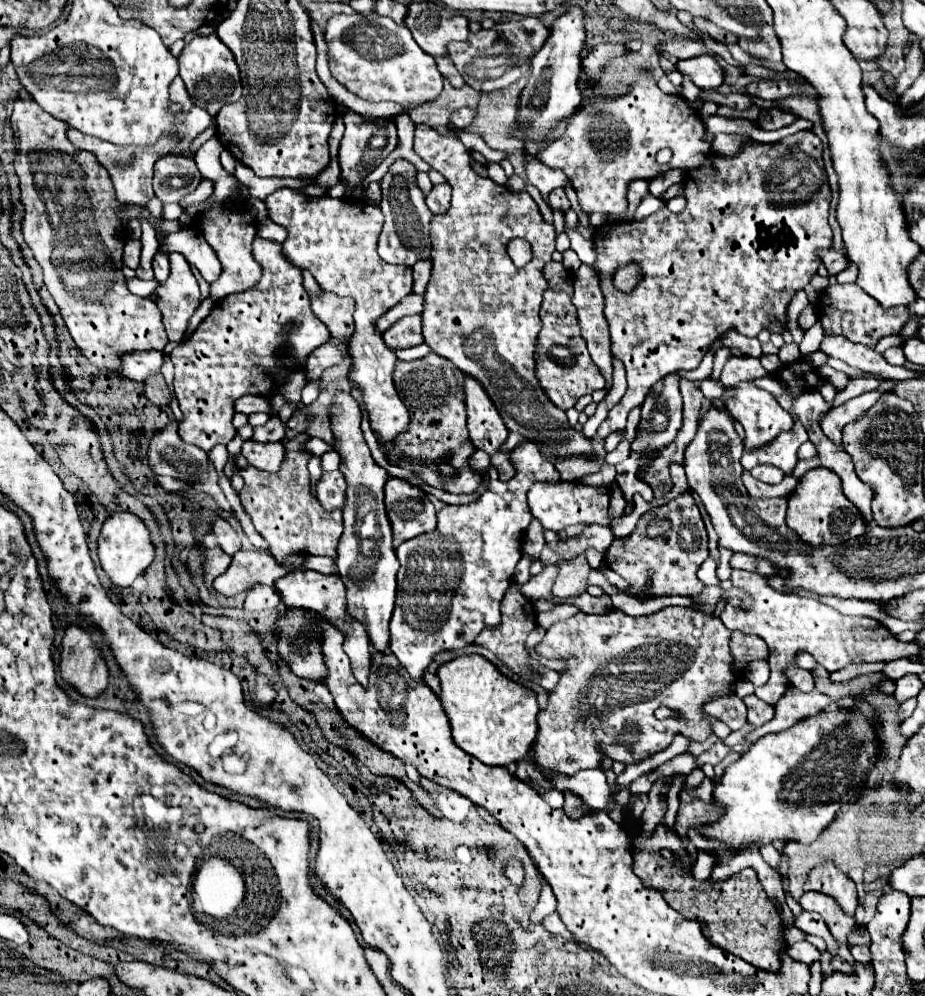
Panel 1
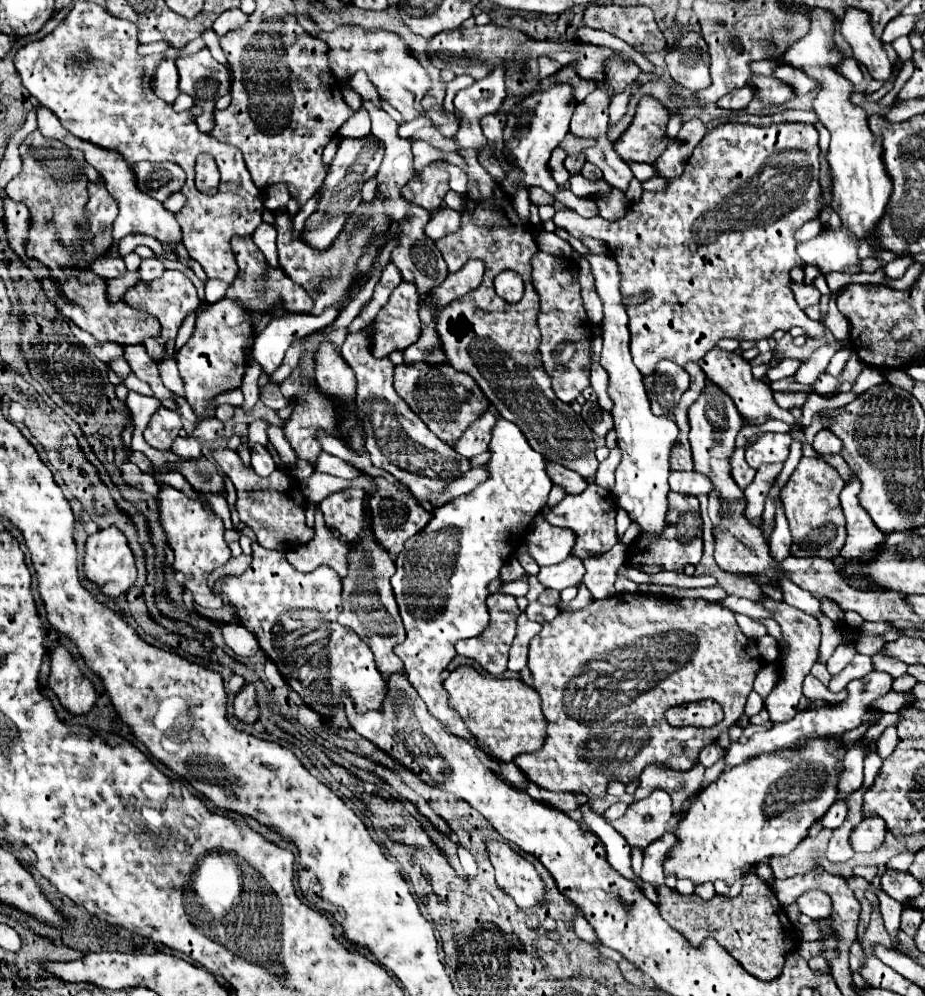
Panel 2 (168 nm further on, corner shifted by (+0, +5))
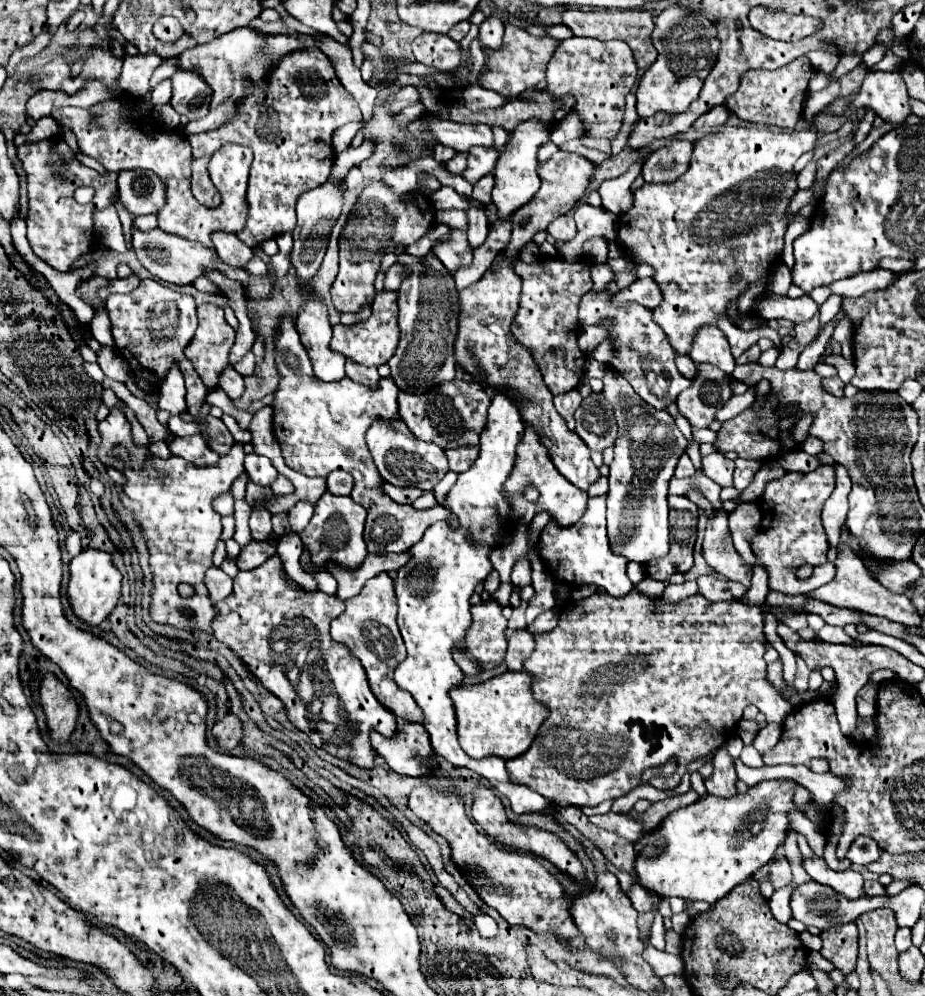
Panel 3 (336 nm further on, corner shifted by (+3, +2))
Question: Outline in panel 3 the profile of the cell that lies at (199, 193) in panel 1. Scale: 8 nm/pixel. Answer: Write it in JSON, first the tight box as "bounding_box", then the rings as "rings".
{"bounding_box":[133,214,158,231],"rings":[[[148,214],[137,216],[133,222],[133,227],[139,228],[140,230],[147,231],[158,226],[157,214]]]}

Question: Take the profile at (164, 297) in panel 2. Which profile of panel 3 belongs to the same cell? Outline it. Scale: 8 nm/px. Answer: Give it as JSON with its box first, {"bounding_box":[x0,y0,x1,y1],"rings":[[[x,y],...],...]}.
{"bounding_box":[107,278,207,414],"rings":[[[147,278],[141,282],[139,288],[129,294],[111,294],[107,298],[107,314],[111,318],[111,334],[117,344],[117,350],[131,366],[133,376],[157,388],[163,384],[171,364],[177,360],[187,386],[187,412],[199,414],[207,390],[191,362],[183,356],[183,348],[189,344],[197,330],[195,298],[189,294],[175,292],[153,278]]]}

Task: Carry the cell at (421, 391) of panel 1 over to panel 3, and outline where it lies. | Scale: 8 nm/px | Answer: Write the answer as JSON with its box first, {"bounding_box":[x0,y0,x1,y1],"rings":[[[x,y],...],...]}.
{"bounding_box":[399,378,491,448],"rings":[[[455,378],[451,382],[441,382],[439,386],[427,392],[399,392],[399,416],[409,426],[409,430],[437,446],[459,448],[467,444],[479,444],[479,434],[487,420],[487,408],[491,404],[491,396],[483,386],[475,386],[475,382],[465,378]]]}

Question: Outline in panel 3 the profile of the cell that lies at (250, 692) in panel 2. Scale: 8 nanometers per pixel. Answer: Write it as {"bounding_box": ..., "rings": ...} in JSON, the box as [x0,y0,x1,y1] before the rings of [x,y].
{"bounding_box":[213,712,243,748],"rings":[[[227,712],[227,716],[213,726],[213,736],[221,748],[235,748],[243,738],[243,722],[239,716]]]}

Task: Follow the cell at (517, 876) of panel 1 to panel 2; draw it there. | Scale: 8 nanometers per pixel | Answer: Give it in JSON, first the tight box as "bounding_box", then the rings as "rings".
{"bounding_box":[486,841,544,911],"rings":[[[486,841],[486,849],[496,871],[498,887],[514,899],[518,909],[526,911],[544,903],[544,881],[528,859],[502,841]]]}

